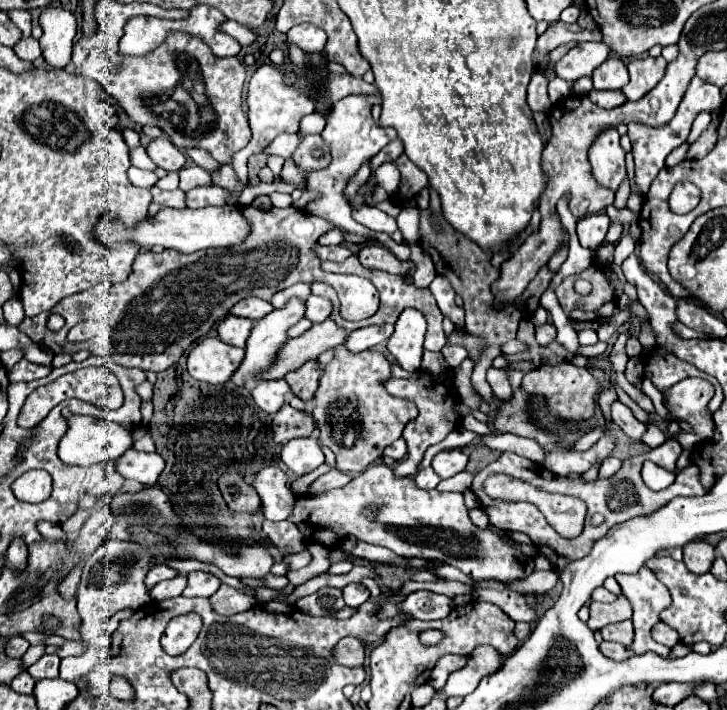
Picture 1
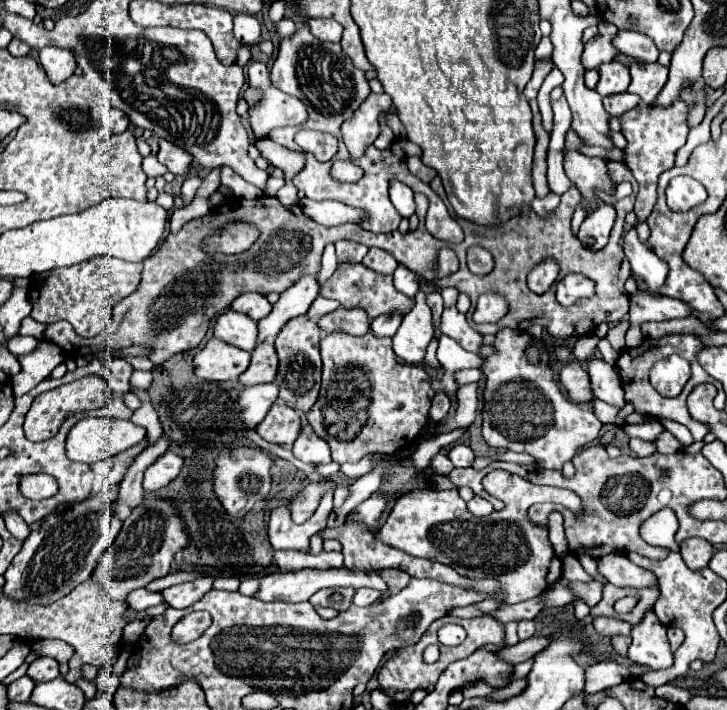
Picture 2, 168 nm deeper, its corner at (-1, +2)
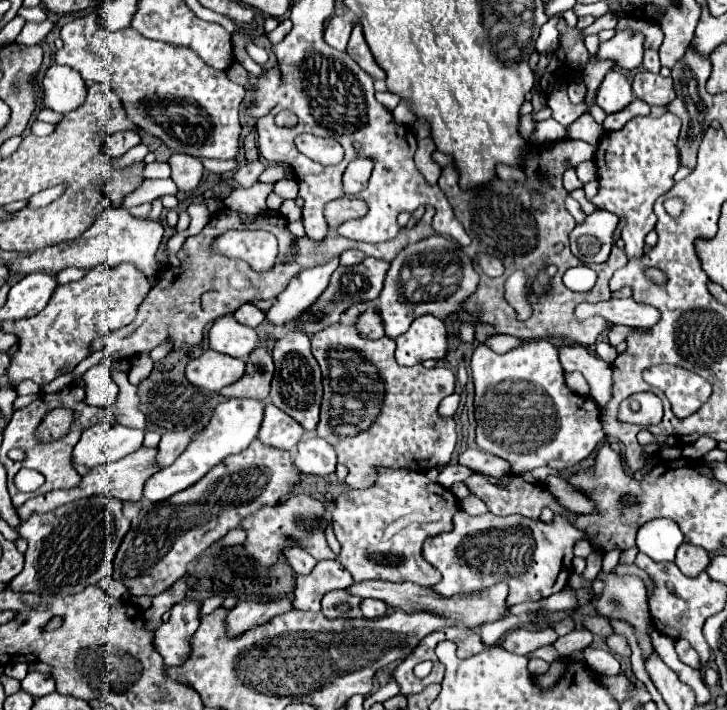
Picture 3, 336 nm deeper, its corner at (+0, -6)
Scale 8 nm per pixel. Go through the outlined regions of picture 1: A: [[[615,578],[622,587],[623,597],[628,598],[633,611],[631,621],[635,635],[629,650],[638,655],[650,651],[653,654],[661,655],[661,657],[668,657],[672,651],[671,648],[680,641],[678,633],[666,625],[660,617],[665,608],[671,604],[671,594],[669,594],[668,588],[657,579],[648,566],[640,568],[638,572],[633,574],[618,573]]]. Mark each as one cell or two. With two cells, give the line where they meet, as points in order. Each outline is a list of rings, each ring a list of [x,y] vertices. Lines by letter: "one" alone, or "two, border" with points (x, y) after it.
A: two, border (660, 620), (651, 627), (650, 635), (658, 642), (670, 648)

